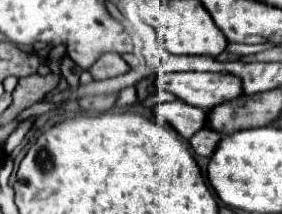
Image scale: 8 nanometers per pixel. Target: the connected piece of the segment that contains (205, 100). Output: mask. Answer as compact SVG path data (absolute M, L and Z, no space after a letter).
M165 73L156 75L154 86L207 111L243 95L241 79L229 73Z

